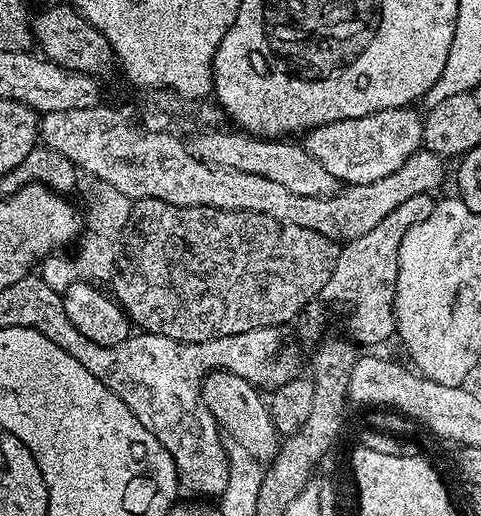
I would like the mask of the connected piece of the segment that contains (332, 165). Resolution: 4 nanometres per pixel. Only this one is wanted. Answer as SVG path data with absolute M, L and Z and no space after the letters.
M390 107L377 113L369 113L365 117L353 117L345 121L333 121L329 125L314 127L302 136L301 146L312 155L333 177L337 177L340 184L369 185L369 181L381 181L381 177L389 177L393 169L401 169L405 161L414 151L423 147L423 121L424 116L418 115L411 107Z

